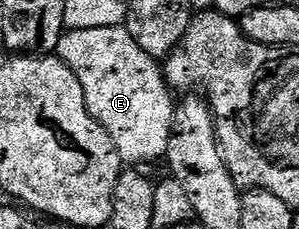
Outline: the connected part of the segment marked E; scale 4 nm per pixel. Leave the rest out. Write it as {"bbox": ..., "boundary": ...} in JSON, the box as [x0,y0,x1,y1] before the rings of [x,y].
{"bbox":[56,26,176,167],"boundary":[[[125,26],[66,30],[58,42],[56,54],[76,73],[77,80],[84,90],[88,111],[112,137],[123,164],[130,167],[144,167],[146,163],[165,158],[168,141],[171,140],[171,133],[174,131],[176,101],[172,99],[174,97],[172,89],[166,83],[165,72],[157,58],[142,50]]]}

